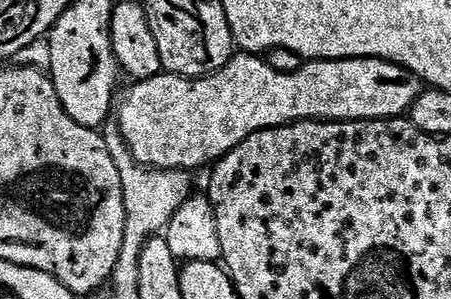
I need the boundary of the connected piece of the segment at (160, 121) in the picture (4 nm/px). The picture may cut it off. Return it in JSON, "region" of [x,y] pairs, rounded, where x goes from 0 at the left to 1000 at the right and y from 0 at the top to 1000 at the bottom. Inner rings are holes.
{"region":[[[523,177],[514,201],[494,224],[490,237],[479,237],[472,251],[446,251],[441,264],[415,264],[408,251],[377,251],[357,244],[315,264],[290,281],[293,294],[284,304],[284,321],[275,334],[268,328],[262,344],[262,385],[266,371],[266,455],[279,472],[288,512],[315,552],[326,559],[348,559],[370,572],[415,572],[432,575],[432,559],[459,562],[463,552],[477,552],[486,532],[510,498],[537,485],[545,458],[554,458],[563,441],[601,425],[623,425],[636,411],[667,411],[681,398],[716,398],[721,405],[752,405],[758,398],[885,398],[902,388],[905,368],[927,338],[936,281],[931,264],[909,244],[898,224],[885,224],[880,211],[867,211],[854,197],[696,197],[667,207],[661,231],[643,244],[616,244],[616,231],[599,231],[592,194],[579,191],[568,177]]]}

